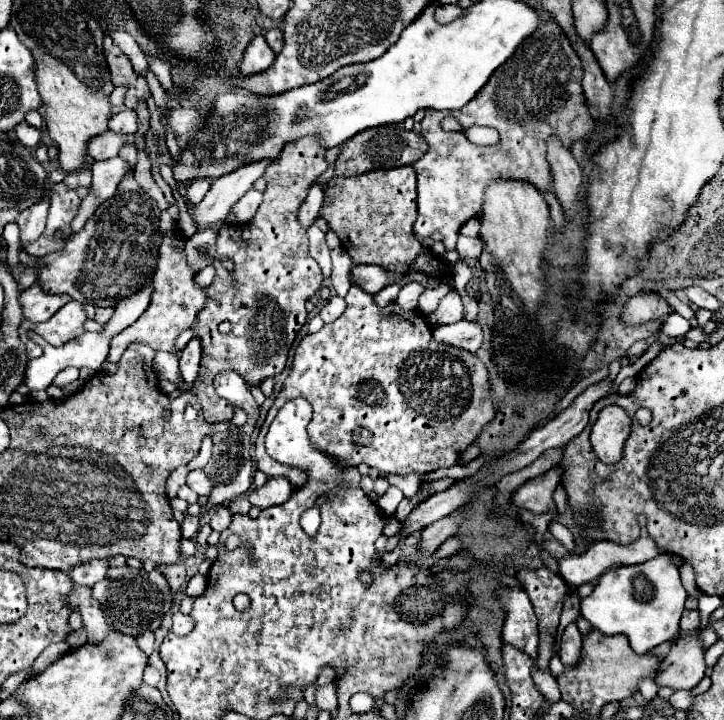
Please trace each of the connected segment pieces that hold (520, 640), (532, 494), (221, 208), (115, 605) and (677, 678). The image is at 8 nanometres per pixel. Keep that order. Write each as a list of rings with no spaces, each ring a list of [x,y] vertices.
[[[507,587],[501,591],[501,603],[507,609],[503,641],[521,649],[531,659],[537,659],[539,629],[537,629],[537,617],[527,593],[515,587]]]
[[[553,467],[551,471],[527,481],[517,489],[513,495],[513,501],[517,507],[527,509],[535,515],[543,515],[547,511],[555,511],[555,501],[553,501],[553,491],[561,483],[561,467]]]
[[[267,161],[249,163],[235,169],[229,175],[223,175],[211,183],[211,191],[205,199],[195,207],[193,223],[197,231],[211,229],[217,223],[223,223],[231,211],[231,207],[253,187],[253,183],[267,169]]]
[[[129,565],[111,567],[107,577],[93,587],[93,597],[101,603],[101,607],[105,607],[105,611],[113,611],[109,613],[109,623],[113,623],[113,629],[131,637],[145,631],[155,631],[161,625],[163,615],[167,615],[173,607],[173,593],[161,571],[145,571],[143,567],[133,569]]]
[[[697,633],[681,637],[671,645],[671,651],[661,661],[655,683],[671,689],[693,689],[705,675],[705,649]]]

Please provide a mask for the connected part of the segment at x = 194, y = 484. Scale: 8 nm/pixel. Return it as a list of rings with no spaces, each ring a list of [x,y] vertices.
[[[203,469],[191,471],[187,475],[187,485],[197,493],[197,495],[209,495],[211,493],[211,481],[209,477],[203,473]]]

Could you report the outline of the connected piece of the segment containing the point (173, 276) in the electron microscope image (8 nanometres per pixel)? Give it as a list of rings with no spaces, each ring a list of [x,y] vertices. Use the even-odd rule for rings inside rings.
[[[177,229],[163,237],[163,245],[159,249],[157,271],[153,275],[153,289],[155,291],[153,291],[149,309],[131,327],[127,327],[117,337],[113,337],[109,357],[107,357],[109,361],[117,363],[121,359],[123,351],[129,347],[129,343],[145,343],[157,351],[173,351],[175,337],[193,325],[197,313],[205,305],[205,289],[195,287],[195,281],[193,281],[195,273],[189,269],[189,265],[185,261],[185,251],[177,251],[171,245],[175,237],[177,237]]]

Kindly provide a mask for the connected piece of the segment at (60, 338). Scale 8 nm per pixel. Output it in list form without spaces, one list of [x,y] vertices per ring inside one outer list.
[[[69,301],[67,305],[63,305],[63,307],[61,307],[49,321],[45,321],[45,323],[33,325],[33,323],[27,323],[27,321],[25,321],[25,323],[19,327],[19,337],[21,337],[21,341],[23,341],[25,347],[27,347],[29,359],[43,355],[43,349],[27,337],[29,331],[41,335],[49,345],[61,347],[61,345],[65,345],[67,341],[75,339],[77,335],[85,333],[85,329],[83,329],[85,319],[87,319],[87,315],[85,315],[85,311],[83,311],[83,305],[77,303],[77,301]]]

